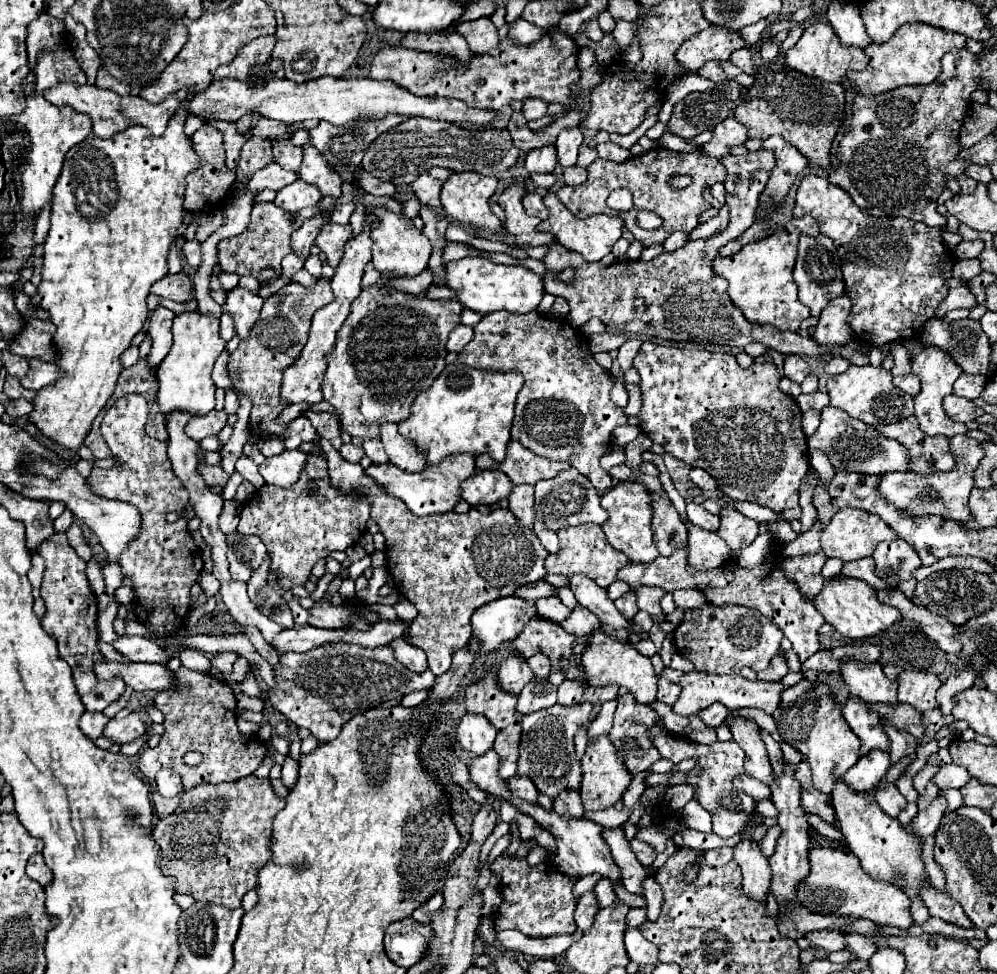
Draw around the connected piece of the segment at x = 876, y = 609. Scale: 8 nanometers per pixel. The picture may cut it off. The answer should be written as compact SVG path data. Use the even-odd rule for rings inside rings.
M833 578L825 584L825 588L815 596L815 606L823 614L825 622L831 624L839 634L851 640L861 640L867 636L875 636L877 632L885 632L895 622L901 620L901 614L893 606L885 606L877 600L875 590L857 578Z

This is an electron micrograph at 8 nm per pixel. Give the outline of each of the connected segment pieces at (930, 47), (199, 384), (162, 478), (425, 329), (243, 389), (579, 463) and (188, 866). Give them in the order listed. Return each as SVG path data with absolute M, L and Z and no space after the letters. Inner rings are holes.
M905 24L889 42L871 44L865 50L865 54L871 58L869 68L863 72L849 72L847 78L855 84L857 94L863 96L879 96L905 84L931 84L941 72L941 58L947 52L965 48L965 42L967 38L961 34L949 34L945 30L923 24Z
M185 312L175 316L173 322L173 346L163 362L157 366L157 404L167 418L171 412L187 412L191 416L203 416L215 408L215 384L211 380L213 364L225 350L225 342L219 338L219 320L201 316L199 312Z
M141 396L119 398L105 414L101 422L101 434L111 448L113 456L119 460L117 468L93 468L87 482L93 492L133 504L143 518L141 532L133 544L121 554L121 572L133 580L135 588L135 614L141 624L145 624L155 636L171 634L183 624L189 608L189 590L197 582L203 570L201 550L193 542L187 530L187 520L179 518L167 522L167 512L183 512L187 504L185 488L177 476L173 476L167 444L153 440L145 432L147 424L147 400Z
M381 276L381 280L375 286L363 288L361 296L351 304L351 314L347 316L347 320L341 326L341 330L337 332L337 342L335 342L331 354L325 356L327 358L327 370L325 370L325 378L323 378L323 384L321 384L323 400L329 402L335 408L335 412L339 414L339 418L341 418L341 430L347 432L353 438L359 436L363 440L379 438L379 426L383 422L395 422L395 424L399 424L399 422L403 422L403 420L409 418L409 408L411 408L413 400L417 398L417 394L423 392L423 390L427 390L437 380L437 376L443 372L443 368L445 368L445 354L447 354L445 344L447 344L447 336L459 324L459 314L463 310L461 304L455 302L455 300L427 300L425 296L413 296L413 294L403 294L403 292L385 292L385 288L383 288L385 284L387 284L387 280L385 280L385 276Z
M321 278L321 284L315 284L313 288L305 288L297 282L289 282L279 290L277 296L265 300L261 308L261 316L257 320L257 330L251 332L249 340L243 340L239 348L229 356L227 372L231 376L233 390L245 394L253 404L249 418L253 436L263 438L277 434L281 432L281 428L285 428L283 424L275 422L279 412L285 408L285 404L279 402L281 374L289 364L293 364L293 360L297 360L297 352L301 352L301 348L305 346L313 312L329 302L333 302L329 280Z
M497 310L483 316L473 330L475 330L473 340L463 348L463 352L459 352L461 364L467 364L477 370L519 372L525 378L525 384L517 396L511 440L517 440L527 450L543 458L569 462L583 476L587 476L599 492L609 490L613 486L613 480L605 470L601 470L599 458L607 452L613 430L621 424L627 424L627 416L623 408L611 402L609 392L615 380L609 370L605 370L593 360L593 354L589 350L589 340L581 332L577 332L577 328L573 328L567 320L555 320L551 316L541 316L539 312L511 314L505 310Z
M245 776L235 782L225 784L201 784L191 788L177 810L171 816L165 816L157 822L153 830L155 842L161 846L163 858L161 868L169 872L169 876L177 878L177 892L189 894L195 900L207 900L227 908L239 908L245 892L257 886L257 874L263 864L269 864L271 852L271 832L273 820L279 810L283 810L285 800L281 800L269 780L261 780L257 776Z

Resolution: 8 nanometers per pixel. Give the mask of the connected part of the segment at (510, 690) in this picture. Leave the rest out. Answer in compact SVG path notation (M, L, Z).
M507 656L497 672L497 684L503 692L517 696L521 692L521 688L533 678L531 668L527 666L527 662L517 660L517 656Z

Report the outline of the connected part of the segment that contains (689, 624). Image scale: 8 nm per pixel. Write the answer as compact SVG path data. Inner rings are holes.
M705 604L697 610L687 610L683 622L677 626L673 640L685 658L689 658L699 672L707 674L729 674L735 676L743 666L753 668L755 672L765 670L771 658L779 650L783 632L765 616L745 606L713 606Z

